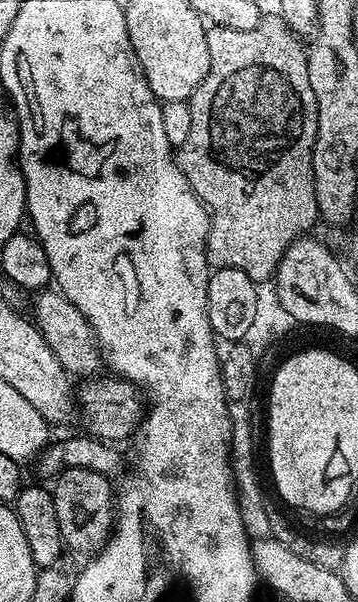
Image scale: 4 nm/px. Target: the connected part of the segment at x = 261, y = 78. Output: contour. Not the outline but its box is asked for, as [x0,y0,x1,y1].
[177,17,320,283]

